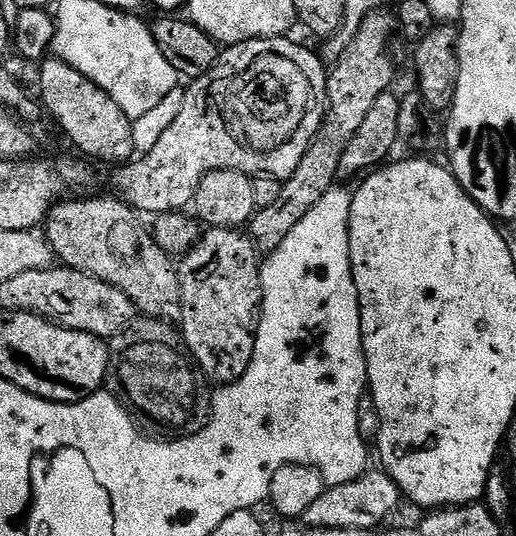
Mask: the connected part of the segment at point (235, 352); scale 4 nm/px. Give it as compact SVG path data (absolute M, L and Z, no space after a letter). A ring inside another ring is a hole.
M211 228L189 253L182 255L178 268L183 289L183 338L191 349L194 365L198 369L200 366L212 383L237 381L245 376L253 360L259 313L263 311L260 251L256 250L250 233L242 229Z

